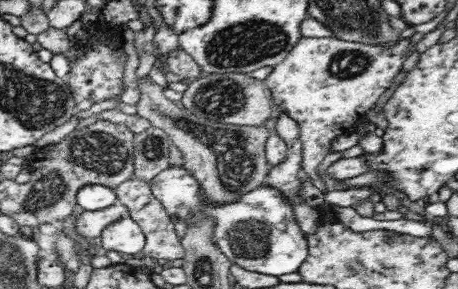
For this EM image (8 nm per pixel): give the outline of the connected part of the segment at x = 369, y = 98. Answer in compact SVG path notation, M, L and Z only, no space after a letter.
M301 36L300 40L289 50L289 55L280 61L272 73L264 79L264 84L272 93L276 111L289 112L289 116L297 121L302 141L302 169L312 177L314 184L321 190L325 188L321 177L315 174L319 165L328 154L333 138L357 132L358 125L365 121L365 112L374 107L381 95L389 89L392 79L399 73L403 63L407 39L398 41L395 47L383 49L378 45L352 42L341 38L315 38Z

